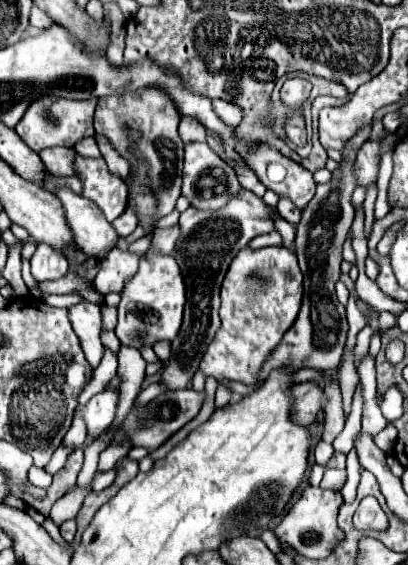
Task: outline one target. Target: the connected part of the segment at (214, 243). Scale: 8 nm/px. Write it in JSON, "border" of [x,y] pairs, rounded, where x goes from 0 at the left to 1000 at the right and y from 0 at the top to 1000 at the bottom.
{"border":[[[603,335],[578,345],[578,352],[559,359],[559,366],[544,366],[539,373],[480,373],[475,366],[461,366],[441,381],[441,423],[426,441],[426,458],[441,469],[451,490],[456,543],[441,593],[422,604],[422,632],[397,660],[397,678],[412,681],[412,688],[451,688],[475,667],[505,614],[515,611],[539,579],[534,519],[564,462],[588,441],[608,434],[618,419],[672,409],[672,388],[676,373]]]}

